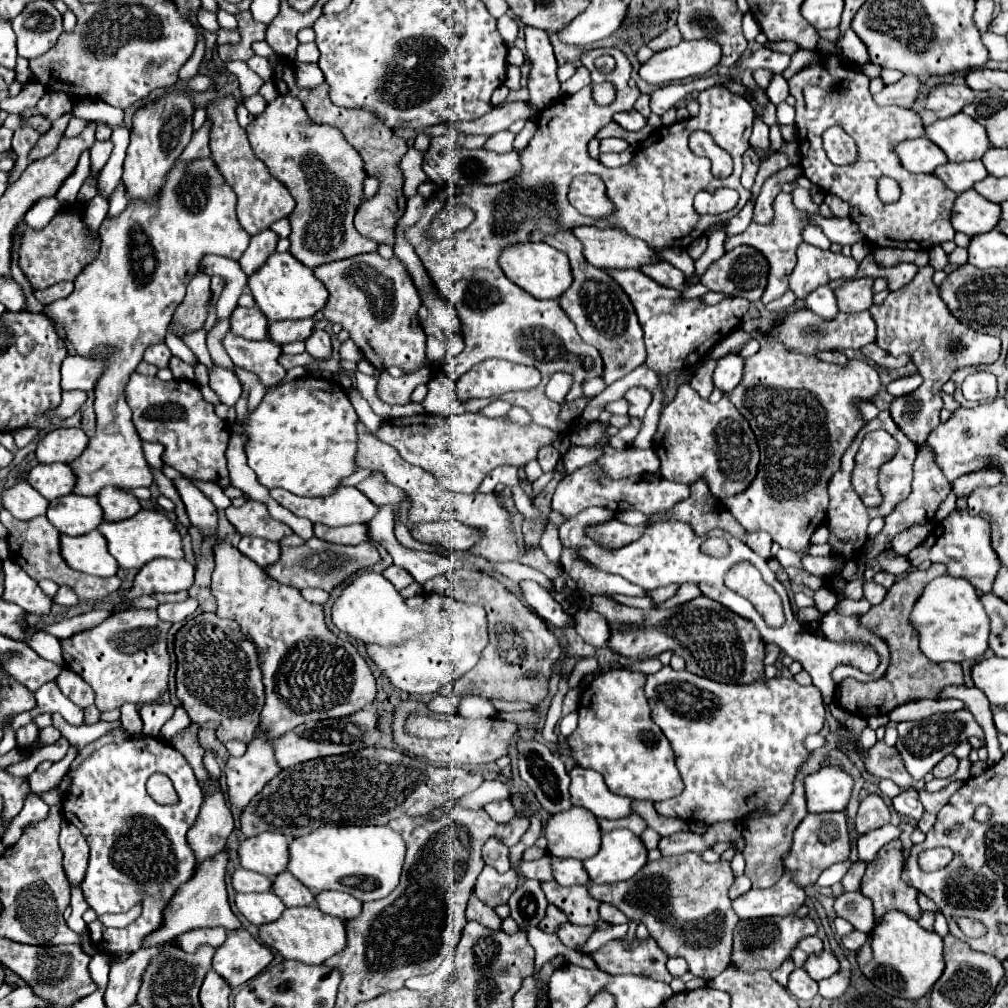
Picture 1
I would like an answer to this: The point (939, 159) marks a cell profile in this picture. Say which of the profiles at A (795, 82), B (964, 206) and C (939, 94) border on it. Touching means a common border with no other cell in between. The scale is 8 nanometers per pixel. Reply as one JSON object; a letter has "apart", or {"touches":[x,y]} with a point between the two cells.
{"A":{"touches":[902,164]},"B":"apart","C":"apart"}

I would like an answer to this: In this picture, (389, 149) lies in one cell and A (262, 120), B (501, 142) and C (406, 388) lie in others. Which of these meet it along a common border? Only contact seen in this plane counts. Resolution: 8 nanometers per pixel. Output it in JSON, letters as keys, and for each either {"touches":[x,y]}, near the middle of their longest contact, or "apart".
{"A":{"touches":[335,128]},"B":"apart","C":"apart"}

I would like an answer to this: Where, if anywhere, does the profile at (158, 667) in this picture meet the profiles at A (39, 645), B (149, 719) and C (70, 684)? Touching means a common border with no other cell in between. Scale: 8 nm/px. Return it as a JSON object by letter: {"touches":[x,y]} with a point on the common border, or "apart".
{"A":{"touches":[62,653]},"B":{"touches":[148,703]},"C":{"touches":[83,680]}}

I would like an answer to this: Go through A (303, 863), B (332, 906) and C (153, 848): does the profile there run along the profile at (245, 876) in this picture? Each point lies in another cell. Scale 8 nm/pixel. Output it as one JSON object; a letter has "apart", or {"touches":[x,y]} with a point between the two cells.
{"A":"apart","B":"apart","C":"apart"}

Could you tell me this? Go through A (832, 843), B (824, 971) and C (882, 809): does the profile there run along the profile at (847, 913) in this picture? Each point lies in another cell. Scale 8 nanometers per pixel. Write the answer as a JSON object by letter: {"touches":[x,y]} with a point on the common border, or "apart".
{"A":"apart","B":"apart","C":"apart"}

